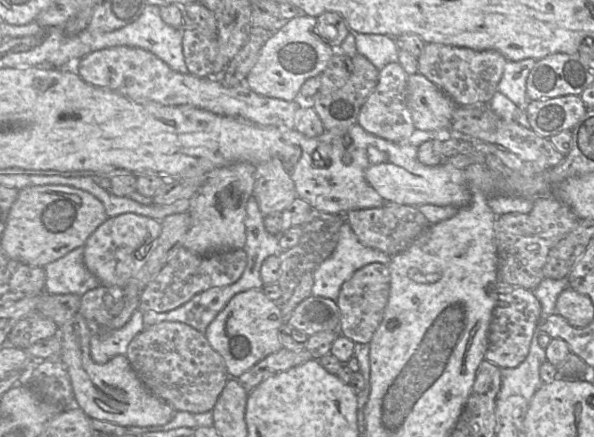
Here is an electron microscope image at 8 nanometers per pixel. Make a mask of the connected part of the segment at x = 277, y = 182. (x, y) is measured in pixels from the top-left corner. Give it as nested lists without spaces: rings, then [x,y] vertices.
[[[273,158],[257,165],[252,196],[263,215],[282,212],[292,203],[297,193],[282,160]]]

